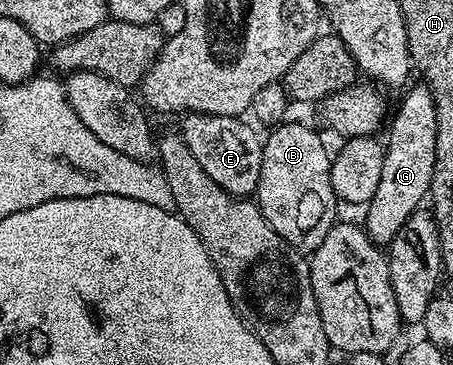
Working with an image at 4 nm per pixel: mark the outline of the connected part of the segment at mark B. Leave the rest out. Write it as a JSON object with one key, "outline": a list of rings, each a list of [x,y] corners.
{"outline":[[[281,123],[263,141],[262,170],[254,196],[272,229],[290,247],[311,254],[337,223],[338,197],[332,189],[332,156],[318,133],[304,124]]]}

